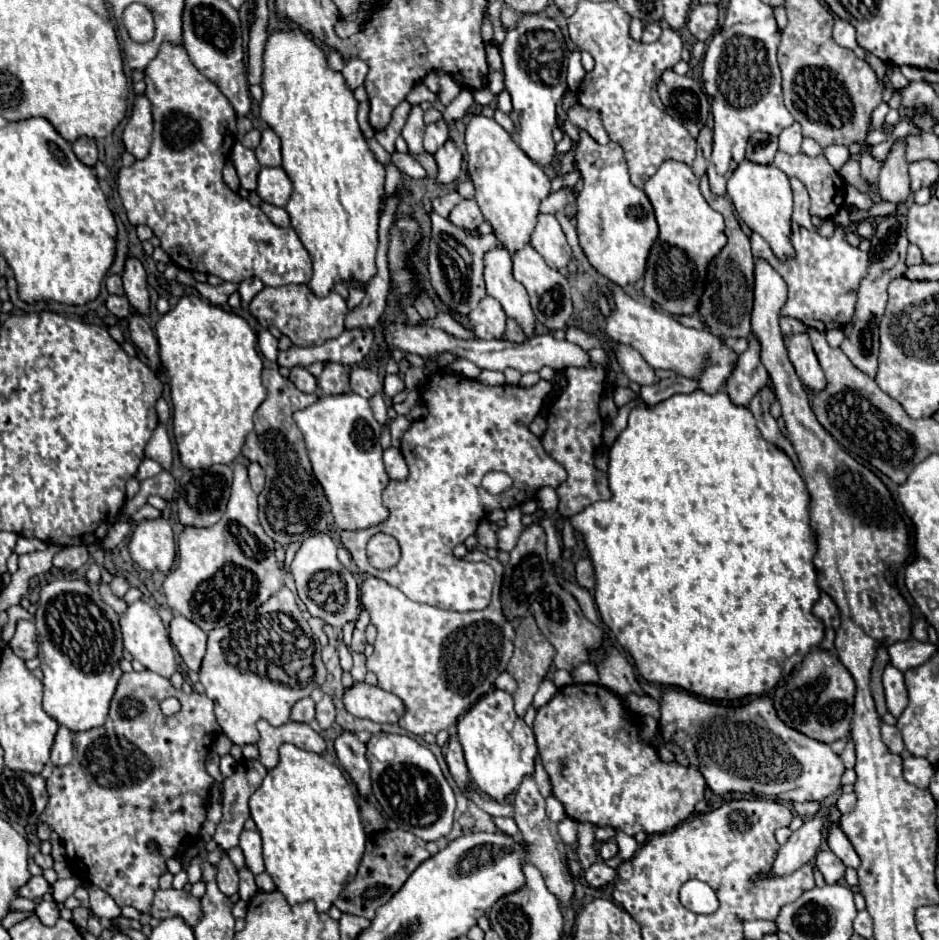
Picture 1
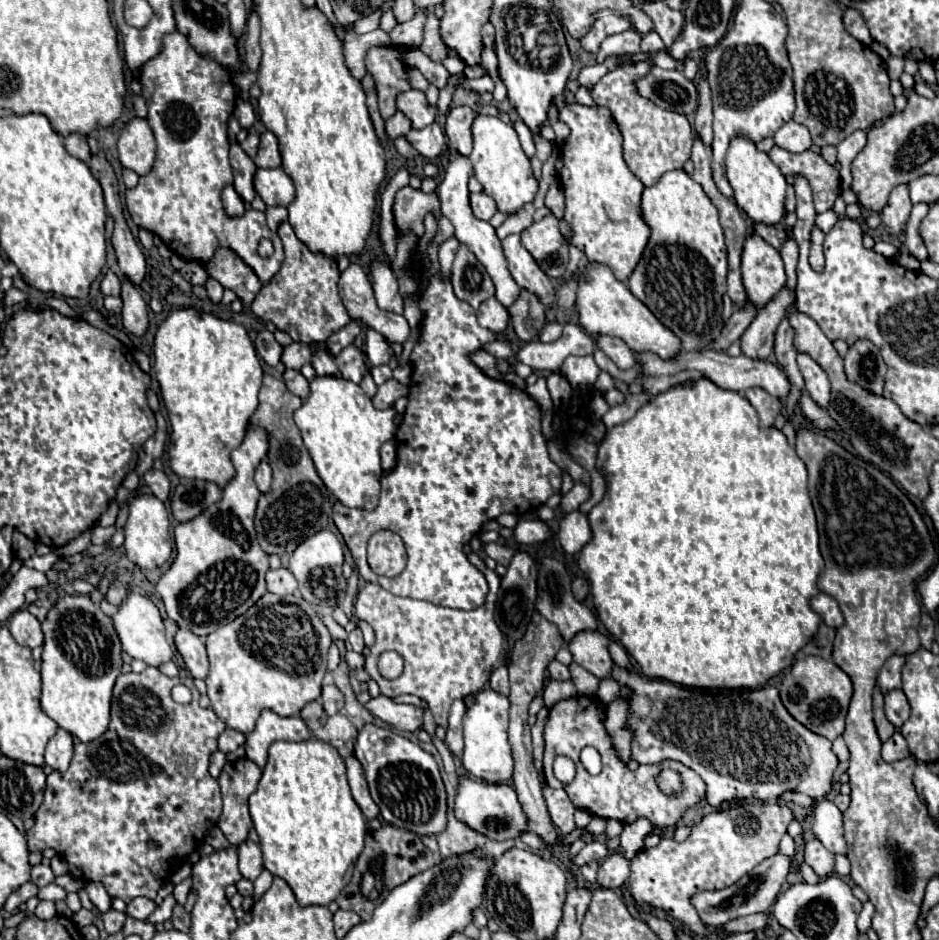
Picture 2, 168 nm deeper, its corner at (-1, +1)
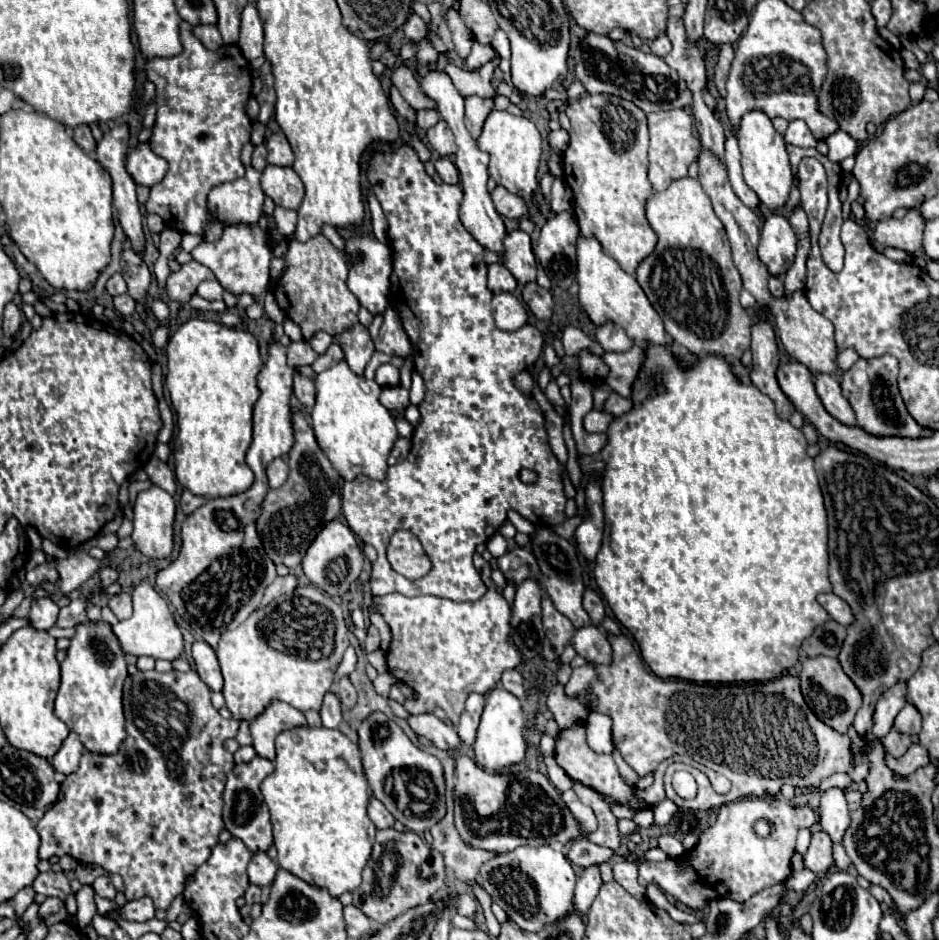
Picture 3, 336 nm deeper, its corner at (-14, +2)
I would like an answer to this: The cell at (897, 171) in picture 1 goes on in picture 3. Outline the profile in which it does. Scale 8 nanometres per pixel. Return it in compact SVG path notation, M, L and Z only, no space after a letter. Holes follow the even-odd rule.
M911 208L903 220L883 220L873 230L873 248L881 254L885 248L897 248L915 254L923 240L923 216Z

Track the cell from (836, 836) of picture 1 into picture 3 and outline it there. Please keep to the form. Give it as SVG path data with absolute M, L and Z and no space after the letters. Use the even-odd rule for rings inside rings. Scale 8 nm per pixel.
M831 788L821 796L819 824L831 836L833 842L841 842L841 838L849 826L849 808L847 808L843 790Z

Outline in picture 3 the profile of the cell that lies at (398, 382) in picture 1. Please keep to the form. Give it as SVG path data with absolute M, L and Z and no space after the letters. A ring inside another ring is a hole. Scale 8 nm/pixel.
M385 386L381 390L379 402L393 414L393 416L403 416L405 408L411 404L409 402L409 390L401 386Z

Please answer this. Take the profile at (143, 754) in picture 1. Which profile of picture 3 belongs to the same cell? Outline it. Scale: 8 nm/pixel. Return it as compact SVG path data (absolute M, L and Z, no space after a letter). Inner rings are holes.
M195 670L189 672L137 672L135 676L129 676L123 686L123 708L125 708L125 720L127 720L127 738L119 752L115 756L103 756L103 754L93 754L93 752L83 752L81 766L77 772L69 774L65 782L61 784L61 796L59 800L43 814L43 818L37 822L37 832L41 836L41 848L39 848L39 858L49 860L51 856L73 856L81 864L99 864L101 868L119 874L125 884L125 896L127 900L137 900L143 896L149 896L155 902L157 910L167 910L171 902L183 892L185 880L209 858L211 846L219 840L219 832L223 830L223 820L221 820L221 810L223 810L223 786L227 780L227 772L233 770L233 754L229 754L223 748L223 742L227 738L235 738L239 722L237 720L225 720L221 714L211 706L211 692L209 688L201 682L199 674Z

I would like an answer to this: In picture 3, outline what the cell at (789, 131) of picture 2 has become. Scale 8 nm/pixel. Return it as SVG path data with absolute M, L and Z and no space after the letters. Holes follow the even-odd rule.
M803 120L789 122L789 128L785 132L785 142L793 144L793 146L801 146L801 148L815 148L817 146L817 140L813 138L811 130L807 128L807 124Z

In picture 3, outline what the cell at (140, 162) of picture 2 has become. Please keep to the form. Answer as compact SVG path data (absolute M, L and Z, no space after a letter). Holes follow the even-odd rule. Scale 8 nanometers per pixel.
M137 144L135 152L127 156L127 172L141 186L155 186L167 174L167 162L159 158L149 144Z

